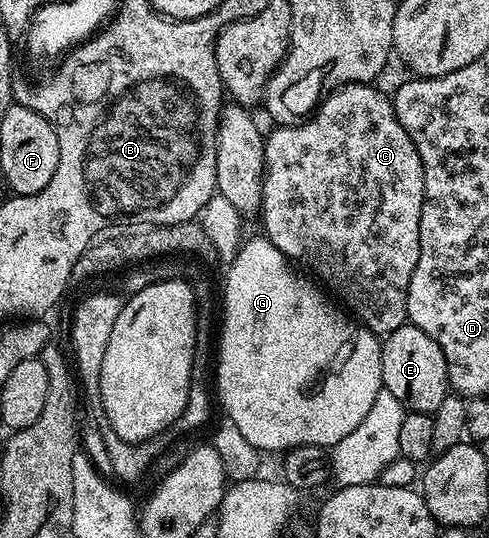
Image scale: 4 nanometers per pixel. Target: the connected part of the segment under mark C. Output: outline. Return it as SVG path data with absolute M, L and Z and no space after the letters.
M354 82L351 86L339 86L319 104L318 109L306 121L300 122L296 126L278 126L265 135L260 219L262 218L262 226L266 229L263 230L264 237L285 258L289 258L291 263L297 264L299 267L307 266L311 270L309 273L331 295L339 294L346 301L344 303L345 309L357 321L368 327L373 334L385 336L396 332L396 328L407 325L408 322L406 316L408 284L412 278L412 272L416 268L416 260L420 256L420 212L426 193L424 192L424 170L420 156L416 152L416 144L412 144L408 132L404 132L400 120L396 120L393 101L387 95L385 98L376 87L377 85L364 82Z

